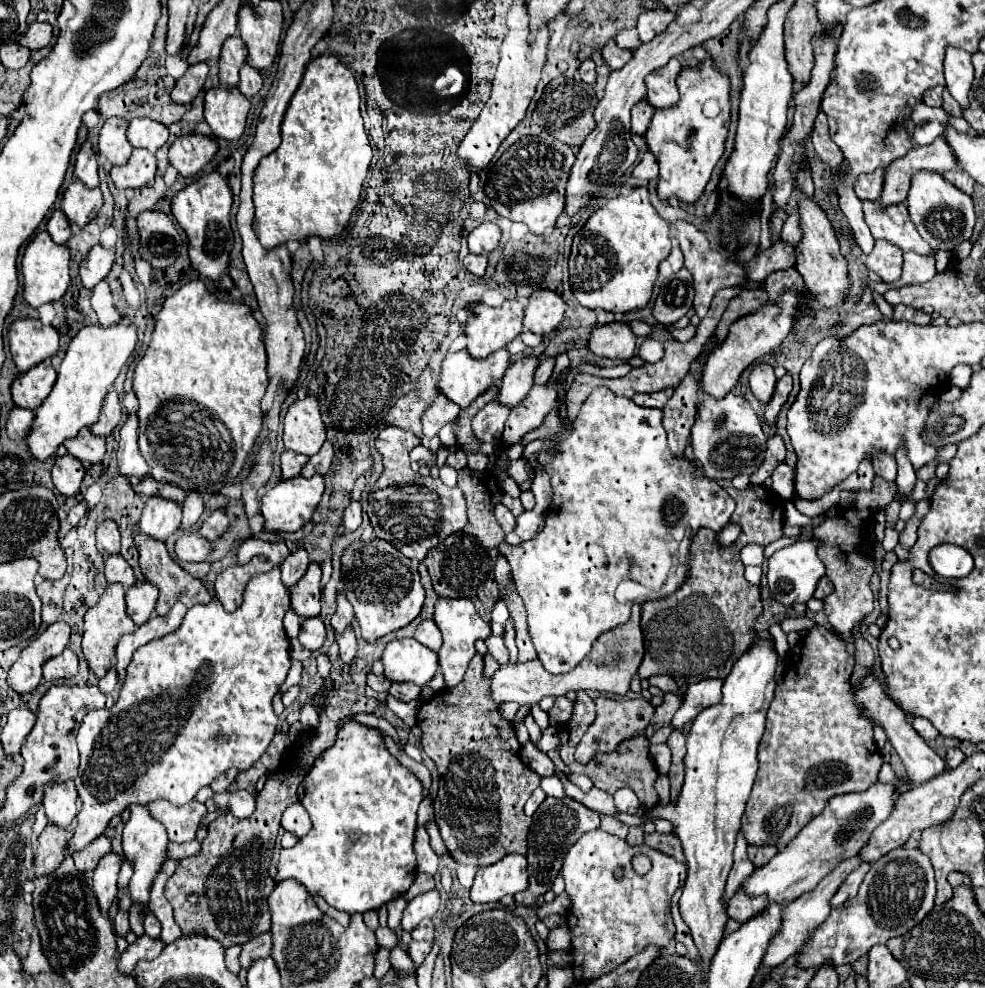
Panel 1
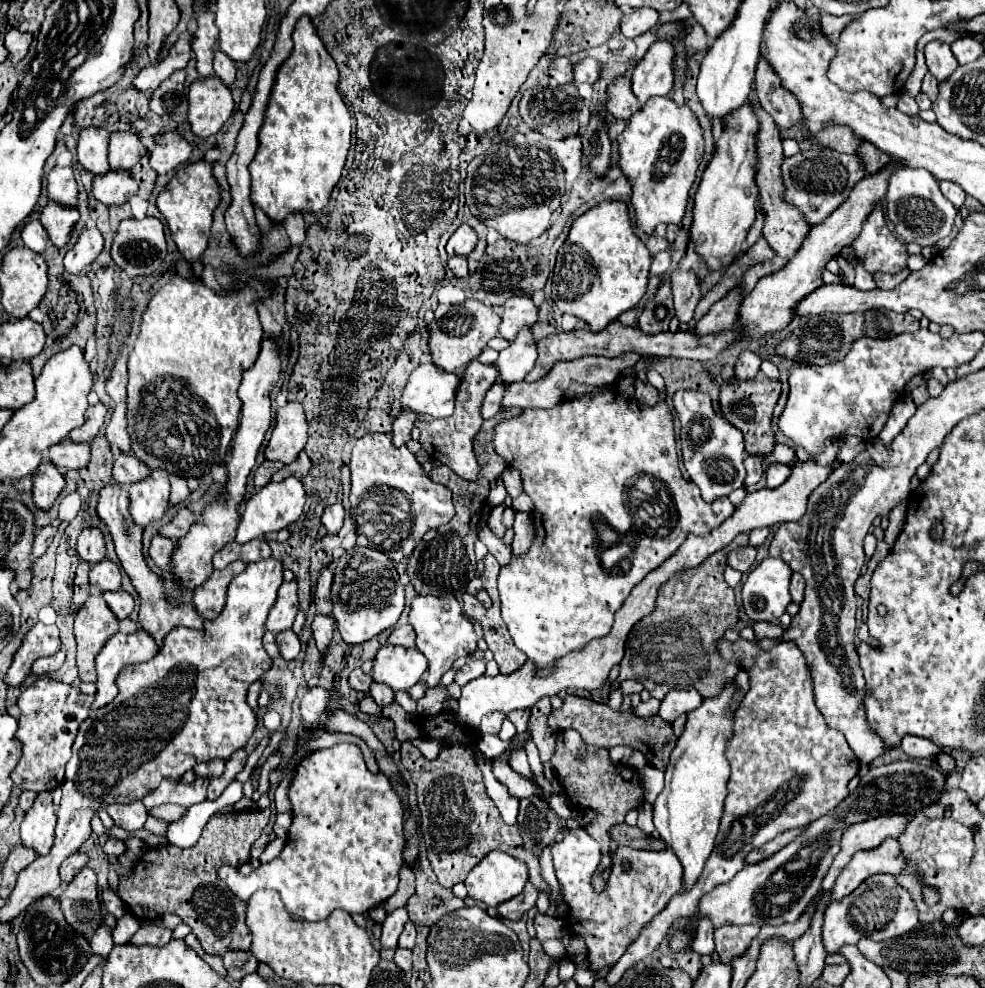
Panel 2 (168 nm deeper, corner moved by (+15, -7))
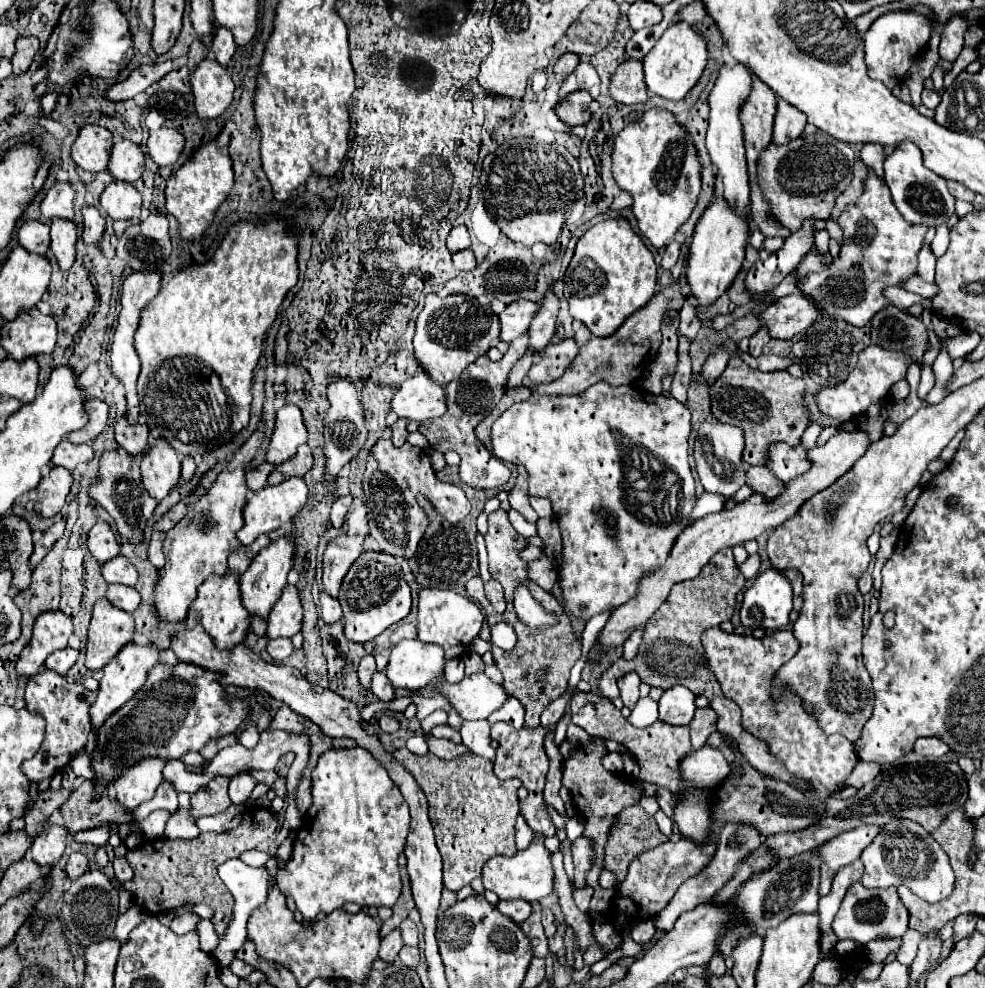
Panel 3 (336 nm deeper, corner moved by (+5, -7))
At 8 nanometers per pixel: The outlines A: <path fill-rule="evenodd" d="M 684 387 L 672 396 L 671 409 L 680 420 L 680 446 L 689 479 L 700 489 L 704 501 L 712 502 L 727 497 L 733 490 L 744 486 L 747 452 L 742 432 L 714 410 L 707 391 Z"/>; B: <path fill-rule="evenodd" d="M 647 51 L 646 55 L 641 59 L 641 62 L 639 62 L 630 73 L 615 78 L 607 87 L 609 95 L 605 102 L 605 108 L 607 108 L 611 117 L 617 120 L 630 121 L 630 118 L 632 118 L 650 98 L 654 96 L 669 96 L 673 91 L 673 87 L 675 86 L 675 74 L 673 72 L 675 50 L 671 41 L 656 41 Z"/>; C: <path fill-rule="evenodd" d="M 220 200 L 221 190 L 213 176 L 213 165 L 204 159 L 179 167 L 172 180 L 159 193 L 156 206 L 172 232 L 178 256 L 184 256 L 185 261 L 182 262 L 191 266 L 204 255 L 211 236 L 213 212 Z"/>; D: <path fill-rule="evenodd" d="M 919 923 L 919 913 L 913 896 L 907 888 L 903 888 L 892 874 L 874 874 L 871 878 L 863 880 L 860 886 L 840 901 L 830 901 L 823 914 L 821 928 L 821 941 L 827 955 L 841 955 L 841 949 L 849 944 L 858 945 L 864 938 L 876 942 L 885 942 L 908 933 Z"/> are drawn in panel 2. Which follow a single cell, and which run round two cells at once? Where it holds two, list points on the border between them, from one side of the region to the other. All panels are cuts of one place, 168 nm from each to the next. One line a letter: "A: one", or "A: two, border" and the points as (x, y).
A: one
B: two, border (630, 73), (631, 92), (641, 105)
C: one
D: one

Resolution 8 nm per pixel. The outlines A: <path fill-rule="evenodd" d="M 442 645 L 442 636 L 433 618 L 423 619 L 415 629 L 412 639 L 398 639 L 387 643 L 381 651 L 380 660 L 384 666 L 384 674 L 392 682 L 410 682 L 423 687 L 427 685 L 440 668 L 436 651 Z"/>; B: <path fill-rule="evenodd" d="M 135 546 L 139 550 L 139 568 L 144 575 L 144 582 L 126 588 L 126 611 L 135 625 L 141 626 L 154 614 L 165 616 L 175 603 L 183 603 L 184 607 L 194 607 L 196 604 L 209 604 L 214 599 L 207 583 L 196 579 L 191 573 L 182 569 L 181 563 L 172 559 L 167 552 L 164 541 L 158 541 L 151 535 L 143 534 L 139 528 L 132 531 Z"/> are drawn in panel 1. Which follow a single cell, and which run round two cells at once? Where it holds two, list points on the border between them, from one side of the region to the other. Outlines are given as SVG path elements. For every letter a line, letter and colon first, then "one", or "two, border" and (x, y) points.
A: two, border (413, 638), (424, 644), (435, 652)
B: two, border (145, 581), (149, 581), (158, 590), (154, 604), (154, 613)

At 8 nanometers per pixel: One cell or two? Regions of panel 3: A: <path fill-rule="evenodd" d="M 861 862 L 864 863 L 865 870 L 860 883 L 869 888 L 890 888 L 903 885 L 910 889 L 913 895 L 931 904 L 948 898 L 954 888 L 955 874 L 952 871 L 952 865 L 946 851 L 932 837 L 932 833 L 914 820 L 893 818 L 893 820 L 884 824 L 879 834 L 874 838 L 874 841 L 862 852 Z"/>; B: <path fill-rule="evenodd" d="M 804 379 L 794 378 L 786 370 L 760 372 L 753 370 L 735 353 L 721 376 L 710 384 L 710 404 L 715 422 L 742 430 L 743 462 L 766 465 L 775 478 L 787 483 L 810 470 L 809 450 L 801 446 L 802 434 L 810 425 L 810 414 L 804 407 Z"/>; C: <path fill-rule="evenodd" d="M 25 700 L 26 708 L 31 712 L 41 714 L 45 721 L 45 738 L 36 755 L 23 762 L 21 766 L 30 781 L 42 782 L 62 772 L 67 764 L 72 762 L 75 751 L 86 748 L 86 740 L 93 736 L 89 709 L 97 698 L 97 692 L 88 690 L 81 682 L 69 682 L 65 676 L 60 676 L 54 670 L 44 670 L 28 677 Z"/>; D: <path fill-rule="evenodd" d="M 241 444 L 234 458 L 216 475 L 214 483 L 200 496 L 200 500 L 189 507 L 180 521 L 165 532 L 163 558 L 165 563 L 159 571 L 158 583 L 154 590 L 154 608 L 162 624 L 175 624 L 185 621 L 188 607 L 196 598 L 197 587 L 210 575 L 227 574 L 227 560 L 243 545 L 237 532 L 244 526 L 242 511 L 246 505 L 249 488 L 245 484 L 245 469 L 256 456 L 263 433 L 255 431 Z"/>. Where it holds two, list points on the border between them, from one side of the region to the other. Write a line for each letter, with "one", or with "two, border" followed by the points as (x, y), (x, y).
A: one
B: two, border (799, 445), (789, 445), (785, 441), (771, 441), (763, 452), (765, 464)
C: one
D: one

